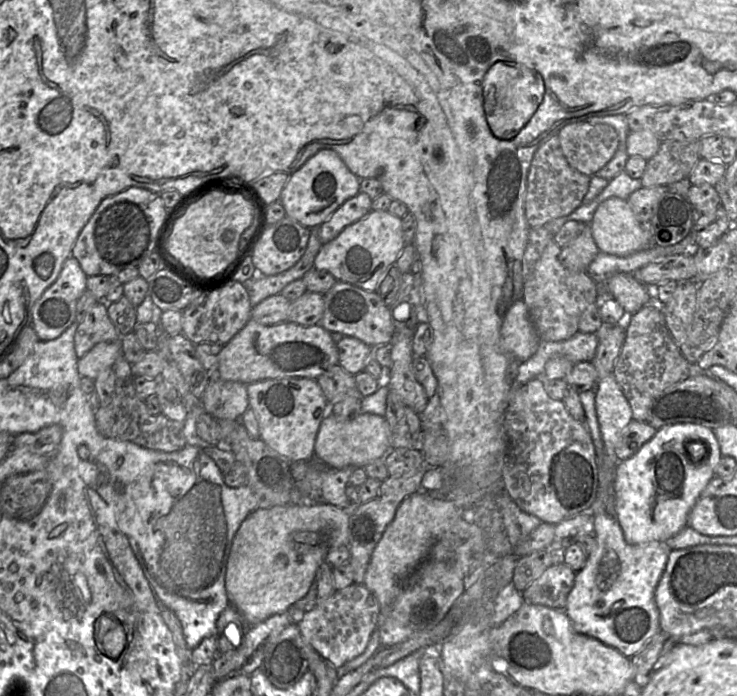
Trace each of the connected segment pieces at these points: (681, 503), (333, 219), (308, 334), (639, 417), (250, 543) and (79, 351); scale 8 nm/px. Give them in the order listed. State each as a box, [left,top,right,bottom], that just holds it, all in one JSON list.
[[614,423,721,545],[319,192,372,244],[216,318,339,384],[613,302,689,422],[225,503,350,626],[74,300,120,358]]

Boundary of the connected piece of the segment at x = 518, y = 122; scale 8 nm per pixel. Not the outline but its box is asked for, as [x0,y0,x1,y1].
[483,62,545,139]

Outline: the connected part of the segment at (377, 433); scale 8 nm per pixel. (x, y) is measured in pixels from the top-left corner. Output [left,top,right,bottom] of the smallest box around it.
[314,413,392,467]

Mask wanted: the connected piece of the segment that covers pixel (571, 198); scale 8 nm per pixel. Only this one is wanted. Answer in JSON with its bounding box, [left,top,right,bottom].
[525,134,591,228]

